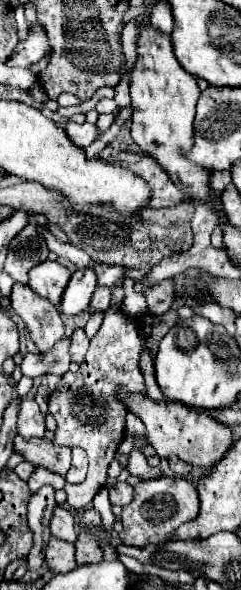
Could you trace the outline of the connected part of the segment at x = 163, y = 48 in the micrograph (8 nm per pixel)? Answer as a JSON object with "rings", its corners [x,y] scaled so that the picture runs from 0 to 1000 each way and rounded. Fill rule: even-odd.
{"rings":[[[627,39],[585,42],[577,93],[544,134],[544,185],[552,185],[552,239],[627,263],[701,297],[701,303],[801,341],[884,341],[892,324],[867,317],[876,286],[768,269],[768,259],[801,249],[801,202],[809,178],[834,161],[801,127],[776,127],[718,93],[710,63],[668,59]]]}

